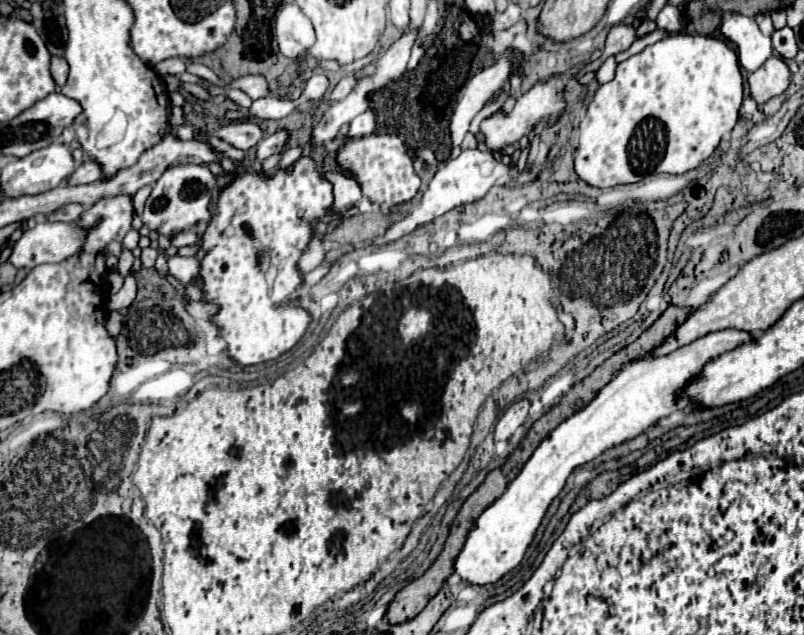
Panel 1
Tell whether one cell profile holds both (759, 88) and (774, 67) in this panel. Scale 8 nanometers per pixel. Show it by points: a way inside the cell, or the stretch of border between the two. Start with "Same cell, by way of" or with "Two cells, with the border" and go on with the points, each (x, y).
Same cell, by way of (769, 79)

